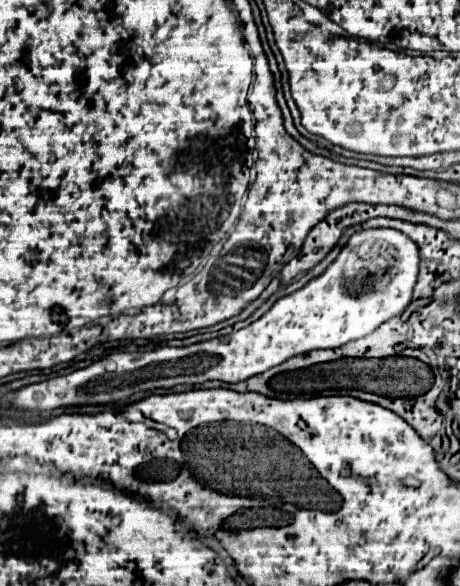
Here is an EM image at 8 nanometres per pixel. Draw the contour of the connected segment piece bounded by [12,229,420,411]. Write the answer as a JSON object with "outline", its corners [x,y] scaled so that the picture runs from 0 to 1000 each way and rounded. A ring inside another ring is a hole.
{"outline":[[[857,391],[783,394],[741,425],[735,442],[704,469],[678,476],[652,497],[604,510],[596,524],[548,555],[413,592],[357,589],[317,602],[243,602],[152,640],[48,660],[30,671],[26,691],[61,701],[117,701],[157,691],[226,691],[274,681],[296,667],[430,657],[457,647],[487,654],[535,650],[639,606],[661,606],[683,596],[726,596],[796,575],[835,548],[874,534],[896,514],[909,445],[909,422],[883,401]],[[822,456],[828,474],[809,469],[817,483],[800,481],[800,459],[802,468],[813,468]]]}

